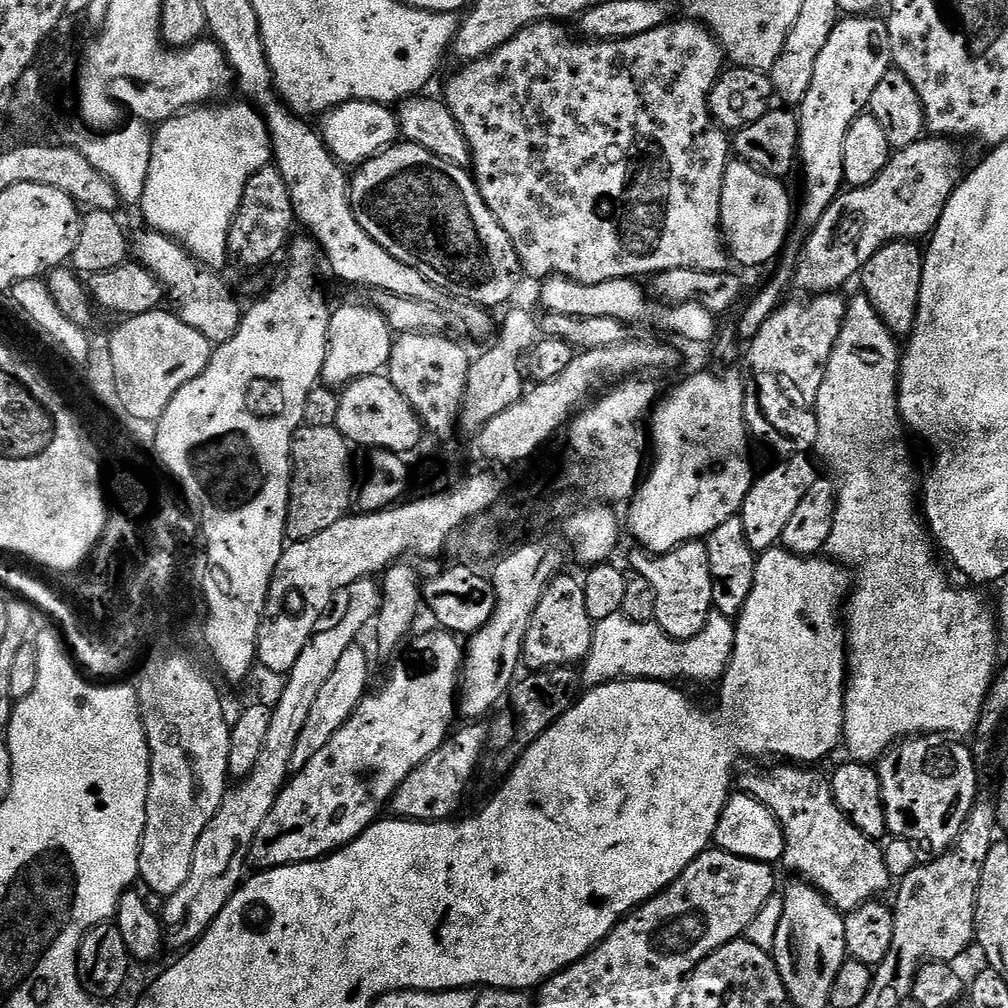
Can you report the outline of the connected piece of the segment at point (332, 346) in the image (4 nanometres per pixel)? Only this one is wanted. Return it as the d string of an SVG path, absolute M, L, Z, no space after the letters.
M350 304L329 315L327 328L327 354L321 372L321 381L342 388L358 377L381 373L388 364L394 339L384 316L375 307Z

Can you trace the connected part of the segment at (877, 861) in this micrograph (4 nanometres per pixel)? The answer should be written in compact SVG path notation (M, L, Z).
M791 762L777 763L777 768L760 768L757 772L748 772L744 777L739 777L738 788L741 793L753 796L778 822L784 835L783 867L792 872L797 872L801 881L813 884L828 901L835 906L841 914L853 912L861 908L866 902L883 897L888 883L893 883L893 876L888 872L884 848L877 841L871 840L838 806L832 793L832 781L827 775L816 772L815 767L801 766Z

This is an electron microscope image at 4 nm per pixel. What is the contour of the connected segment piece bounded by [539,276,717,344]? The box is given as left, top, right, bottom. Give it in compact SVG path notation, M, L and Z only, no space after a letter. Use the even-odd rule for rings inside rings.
M553 276L541 283L540 300L544 303L545 313L553 312L558 315L588 318L610 318L620 320L621 323L635 326L635 324L653 324L656 328L665 328L692 344L704 344L712 335L715 337L717 317L708 312L700 304L667 305L650 298L647 291L639 288L635 279L611 280L601 284L577 284L574 280L567 280L565 276Z

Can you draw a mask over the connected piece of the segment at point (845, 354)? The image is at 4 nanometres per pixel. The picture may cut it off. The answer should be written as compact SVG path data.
M857 294L853 300L849 299L814 409L820 435L819 451L824 451L841 480L834 530L830 530L826 552L835 563L843 564L854 573L855 587L846 604L848 673L842 740L846 748L848 744L852 755L849 757L856 762L879 761L893 744L910 736L951 734L964 738L971 728L973 731L979 725L984 700L998 672L997 613L988 609L980 593L983 591L972 586L952 588L918 507L918 476L916 480L912 460L908 457L908 444L904 441L906 429L896 404L900 357L895 343L867 296Z

